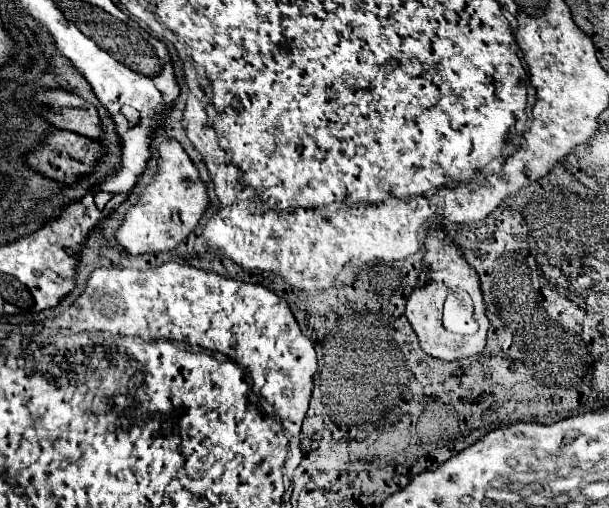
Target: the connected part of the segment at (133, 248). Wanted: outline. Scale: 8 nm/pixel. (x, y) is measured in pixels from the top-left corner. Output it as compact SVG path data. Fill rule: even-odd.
M166 139L158 145L158 171L148 185L148 189L138 197L136 205L124 215L120 227L116 229L116 241L132 255L150 253L150 251L166 251L176 247L182 239L190 235L190 231L200 221L202 213L208 207L208 195L204 183L198 179L198 171L186 151L178 141Z

